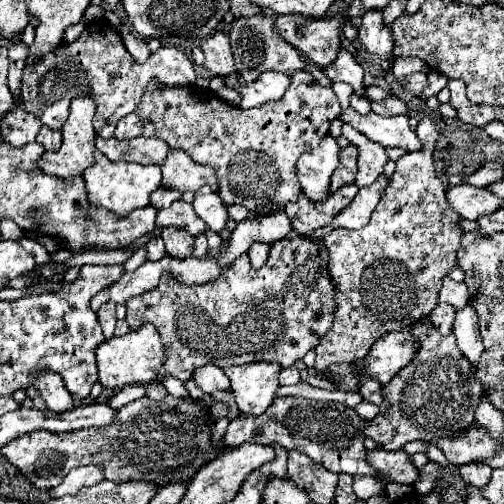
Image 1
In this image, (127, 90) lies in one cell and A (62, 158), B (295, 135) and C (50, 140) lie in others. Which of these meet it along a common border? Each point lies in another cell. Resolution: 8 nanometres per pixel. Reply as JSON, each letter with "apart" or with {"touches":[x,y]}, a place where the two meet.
{"A":{"touches":[94,113]},"B":{"touches":[142,97]},"C":{"touches":[51,128]}}

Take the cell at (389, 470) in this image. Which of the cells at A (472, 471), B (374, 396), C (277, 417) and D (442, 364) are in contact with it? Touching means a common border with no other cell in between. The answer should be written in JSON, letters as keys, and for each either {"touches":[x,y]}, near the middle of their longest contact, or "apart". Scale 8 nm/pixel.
{"A":"apart","B":"apart","C":{"touches":[371,464]},"D":{"touches":[389,450]}}

